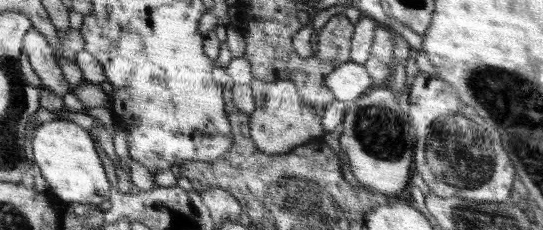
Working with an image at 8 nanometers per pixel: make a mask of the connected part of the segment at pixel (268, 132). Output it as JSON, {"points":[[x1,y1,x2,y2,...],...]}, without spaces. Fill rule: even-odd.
{"points":[[253,77,249,85,254,92,256,104,255,110,248,115,251,138,264,154,286,154,311,140,321,139,325,134,322,118,315,113,312,105,303,100,294,82,265,82]]}

